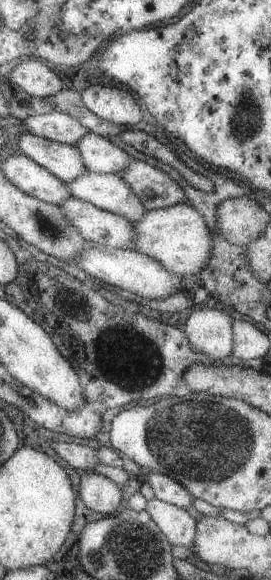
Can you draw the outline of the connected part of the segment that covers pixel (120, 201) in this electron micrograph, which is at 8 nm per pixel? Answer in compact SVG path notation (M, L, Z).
M85 173L69 185L69 191L76 198L89 201L101 209L128 217L139 223L149 211L143 201L131 191L122 174Z

